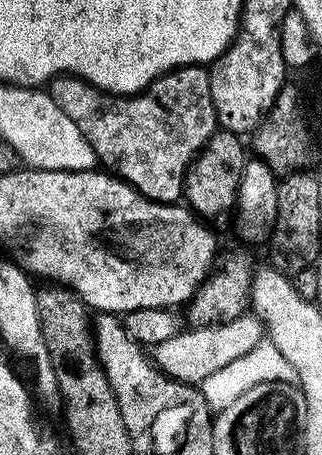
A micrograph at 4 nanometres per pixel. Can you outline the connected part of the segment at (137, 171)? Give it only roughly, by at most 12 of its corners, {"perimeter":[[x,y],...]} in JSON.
{"perimeter":[[210,73],[49,81],[98,164],[161,204],[218,128]]}

